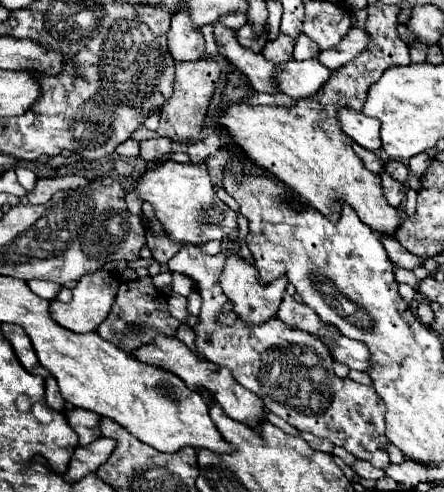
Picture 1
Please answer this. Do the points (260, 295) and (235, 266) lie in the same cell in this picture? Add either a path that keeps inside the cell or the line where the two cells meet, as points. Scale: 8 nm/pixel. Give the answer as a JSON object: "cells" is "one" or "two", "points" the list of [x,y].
{"cells":"one","points":[[247,286]]}

